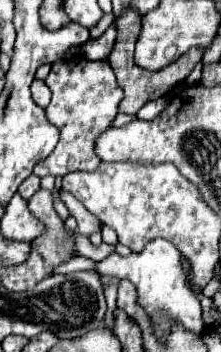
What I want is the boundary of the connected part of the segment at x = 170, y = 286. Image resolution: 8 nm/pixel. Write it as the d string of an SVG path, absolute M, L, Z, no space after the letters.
M155 238L153 242L149 242L145 246L145 250L141 254L129 254L125 258L119 256L117 252L113 252L105 260L97 262L95 270L99 274L111 274L111 276L127 278L137 286L139 304L143 306L143 310L147 310L147 314L151 314L155 318L157 336L167 334L169 318L179 320L187 330L191 330L195 334L203 334L205 326L201 320L199 300L195 298L195 292L185 282L185 274L183 274L183 266L181 266L181 254L175 246L171 246L171 242L167 242L163 238Z

